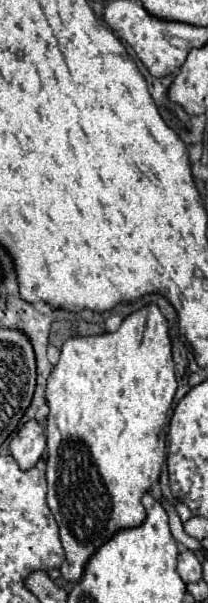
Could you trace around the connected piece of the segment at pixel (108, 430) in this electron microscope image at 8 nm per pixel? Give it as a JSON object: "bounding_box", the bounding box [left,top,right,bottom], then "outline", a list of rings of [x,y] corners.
{"bounding_box":[45,303,177,581],"outline":[[[155,303],[125,317],[115,333],[71,337],[63,343],[59,363],[53,367],[45,391],[49,403],[47,503],[59,523],[61,545],[65,549],[65,561],[59,567],[63,579],[79,581],[87,557],[91,557],[103,541],[111,539],[111,533],[145,521],[141,497],[159,479],[161,463],[165,461],[165,425],[169,421],[175,391],[177,381],[173,373],[167,319]]]}

